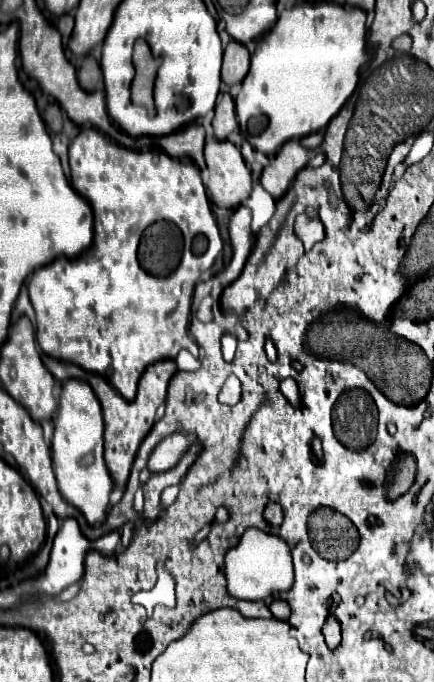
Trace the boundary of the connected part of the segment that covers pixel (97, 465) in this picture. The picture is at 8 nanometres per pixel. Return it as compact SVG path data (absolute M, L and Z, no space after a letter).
M68 379L62 385L58 411L54 417L54 437L52 437L52 463L58 479L58 489L62 497L78 507L88 523L98 523L106 517L108 497L114 489L112 477L104 465L102 457L102 409L96 401L92 387L80 379Z

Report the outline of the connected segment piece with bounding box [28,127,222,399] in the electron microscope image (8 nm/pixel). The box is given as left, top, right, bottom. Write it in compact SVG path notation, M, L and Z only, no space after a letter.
M86 127L70 143L70 169L72 169L72 175L70 175L72 187L82 197L86 197L90 201L92 209L94 209L94 239L92 239L92 245L86 251L82 251L80 255L76 255L76 257L58 257L56 261L52 261L52 263L48 263L48 265L44 265L44 267L40 267L40 269L36 269L32 273L32 277L28 281L28 291L30 291L30 301L34 305L34 311L36 311L36 341L38 341L40 349L46 355L52 355L52 357L62 359L62 361L68 361L68 363L76 363L82 369L88 369L90 373L100 373L102 377L108 379L110 385L114 385L114 389L124 399L134 399L136 397L138 379L140 379L140 375L144 373L144 369L150 363L164 361L164 359L174 359L182 349L188 349L194 357L198 357L198 345L196 345L196 341L188 333L192 293L194 293L194 287L196 287L196 281L200 279L200 275L208 267L212 267L214 259L222 251L220 229L218 229L216 217L212 213L212 207L210 207L206 189L202 187L202 179L200 179L198 167L194 163L184 163L180 159L174 159L166 151L160 151L160 157L154 157L154 151L130 151L130 149L122 149L120 145L108 141L108 137L104 133L100 133L98 129Z

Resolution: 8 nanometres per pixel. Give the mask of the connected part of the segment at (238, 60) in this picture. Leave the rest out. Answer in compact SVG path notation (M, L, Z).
M230 41L228 47L224 49L224 63L222 63L222 81L226 85L234 85L242 81L248 73L250 67L250 53L246 45L238 41Z

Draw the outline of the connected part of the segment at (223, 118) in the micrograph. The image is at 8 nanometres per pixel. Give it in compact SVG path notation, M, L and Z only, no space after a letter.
M226 91L218 97L216 103L216 115L212 121L214 127L214 135L218 139L226 139L234 129L236 129L236 111L234 111L234 99L232 95Z

